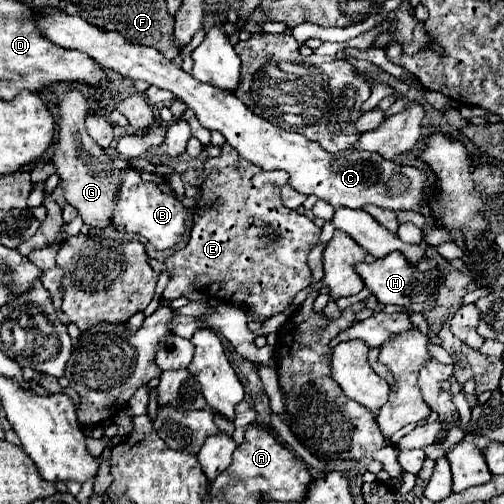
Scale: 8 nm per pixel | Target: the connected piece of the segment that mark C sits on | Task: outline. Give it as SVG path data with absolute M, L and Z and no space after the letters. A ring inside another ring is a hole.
M40 10L36 18L40 32L60 44L62 48L82 50L90 58L94 58L100 66L120 72L132 80L146 80L152 86L170 90L176 98L180 98L188 108L196 112L200 124L208 130L218 130L226 142L240 152L242 158L264 170L286 170L290 174L290 186L298 188L298 192L314 194L320 200L326 200L334 208L362 208L366 204L376 204L380 208L398 210L420 210L422 190L426 176L414 166L400 166L396 162L388 162L378 154L360 152L360 150L344 150L338 154L330 154L322 150L316 142L306 140L302 134L286 132L278 126L272 126L260 116L254 116L232 92L214 88L210 84L194 80L186 74L178 62L164 58L158 50L150 46L140 46L128 42L118 32L102 32L100 28L90 26L80 16L72 16L60 10Z

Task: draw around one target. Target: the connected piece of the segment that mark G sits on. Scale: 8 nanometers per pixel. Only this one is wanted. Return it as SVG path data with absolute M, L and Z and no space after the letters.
M70 90L60 106L60 120L58 120L58 140L54 144L54 166L58 176L62 178L60 186L64 190L64 198L72 204L84 224L92 230L102 232L114 218L114 192L118 192L118 184L122 184L122 174L114 168L112 158L88 136L84 128L84 118L88 114L86 98L78 90Z

